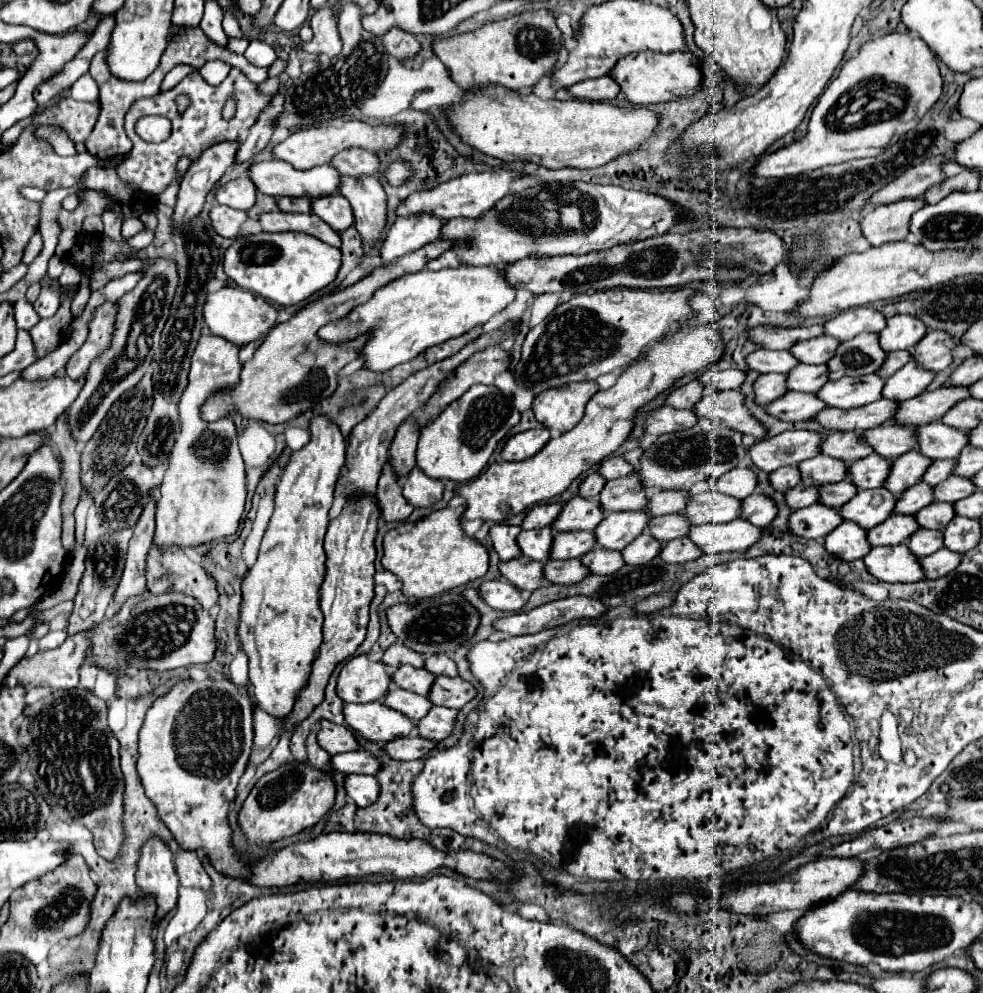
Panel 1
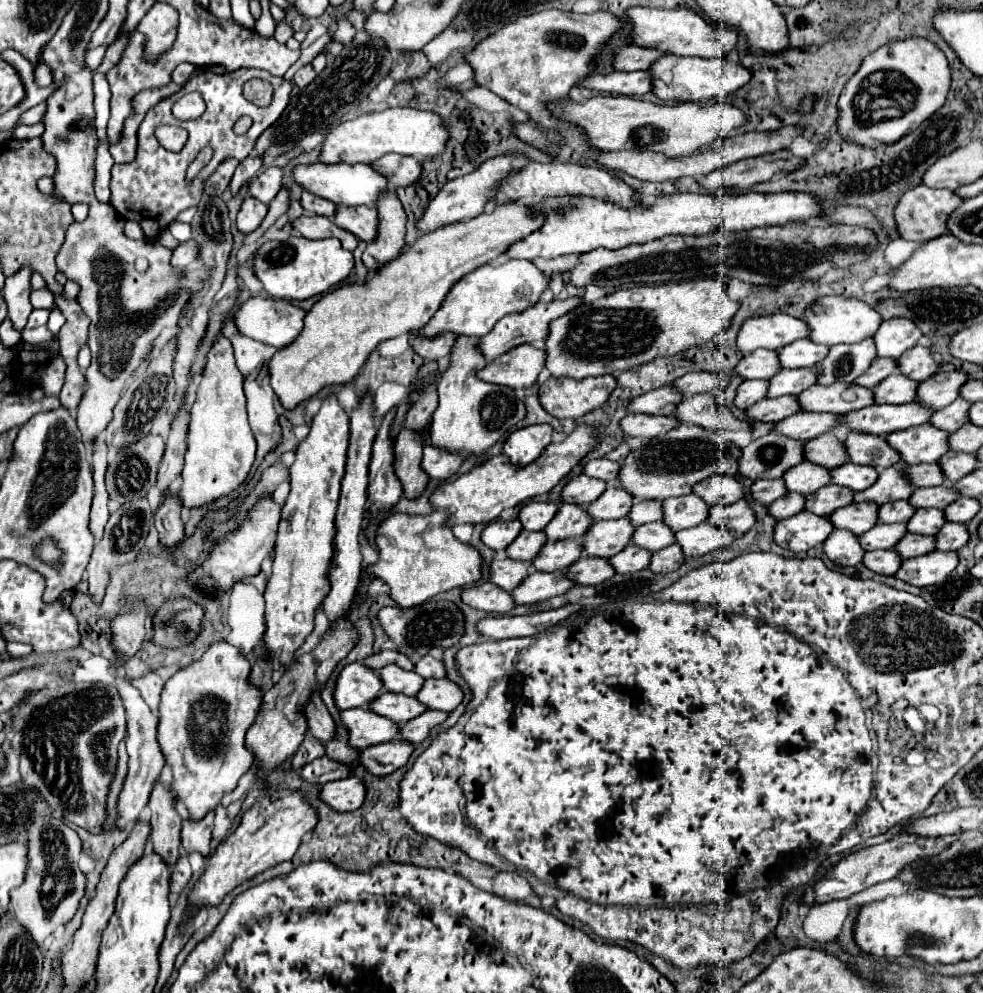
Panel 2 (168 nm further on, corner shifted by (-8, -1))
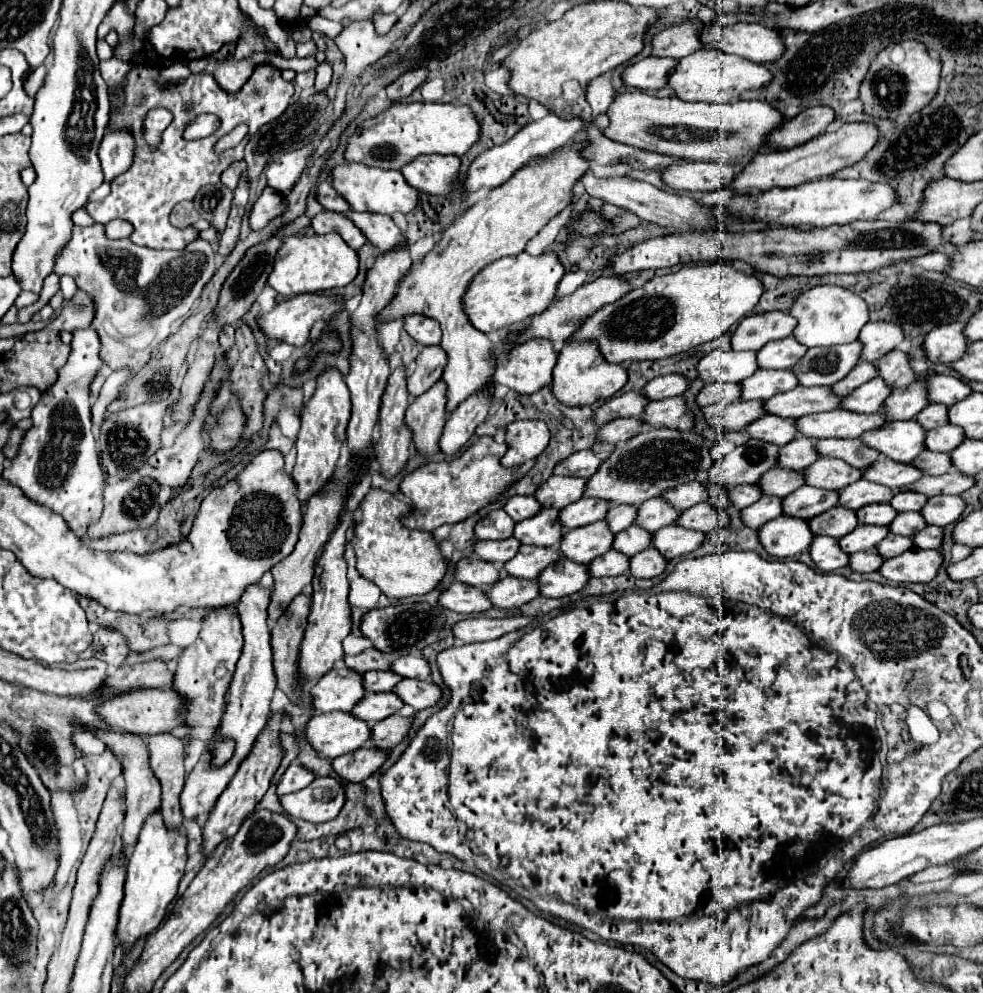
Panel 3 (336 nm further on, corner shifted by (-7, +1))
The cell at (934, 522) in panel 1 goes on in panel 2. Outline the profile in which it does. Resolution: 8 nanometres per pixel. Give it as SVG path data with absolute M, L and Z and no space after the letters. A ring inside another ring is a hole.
M918 508L916 516L908 520L908 532L934 536L946 524L946 514L942 508Z

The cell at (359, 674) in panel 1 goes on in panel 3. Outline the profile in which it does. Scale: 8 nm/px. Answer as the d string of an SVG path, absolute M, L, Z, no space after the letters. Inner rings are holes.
M333 668L311 688L311 704L315 712L343 710L351 712L353 706L363 698L363 680L353 670Z

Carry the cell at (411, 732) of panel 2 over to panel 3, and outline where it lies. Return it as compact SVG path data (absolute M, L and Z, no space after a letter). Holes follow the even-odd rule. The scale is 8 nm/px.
M401 716L385 718L371 726L371 742L379 750L389 750L403 740L409 726L411 726L411 718L401 718Z

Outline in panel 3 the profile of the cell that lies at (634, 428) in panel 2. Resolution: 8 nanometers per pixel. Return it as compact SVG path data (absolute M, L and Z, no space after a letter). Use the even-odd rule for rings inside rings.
M617 418L599 428L597 442L615 446L617 442L625 442L625 440L633 438L639 430L641 430L639 418Z

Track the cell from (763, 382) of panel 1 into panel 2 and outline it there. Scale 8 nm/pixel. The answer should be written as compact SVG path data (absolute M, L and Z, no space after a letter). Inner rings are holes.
M746 380L740 388L738 388L738 394L736 394L736 400L734 404L738 408L750 408L754 406L758 400L762 400L768 392L768 386L770 386L770 380Z

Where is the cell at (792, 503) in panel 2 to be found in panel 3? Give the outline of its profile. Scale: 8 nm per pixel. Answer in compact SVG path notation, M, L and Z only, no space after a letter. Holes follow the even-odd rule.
M761 496L757 502L753 502L751 506L743 508L741 510L741 522L747 526L747 528L761 528L765 522L777 518L783 514L783 508L779 506L781 498L765 498Z

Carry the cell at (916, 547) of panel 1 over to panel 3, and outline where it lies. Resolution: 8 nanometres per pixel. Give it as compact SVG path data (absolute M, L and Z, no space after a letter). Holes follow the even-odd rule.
M887 534L887 538L883 538L877 546L875 552L883 558L891 558L891 556L899 556L905 550L911 550L911 538L909 536L895 536L895 534Z

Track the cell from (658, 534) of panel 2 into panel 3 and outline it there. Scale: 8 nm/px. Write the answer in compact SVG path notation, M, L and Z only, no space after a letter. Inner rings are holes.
M629 526L627 530L615 534L613 538L613 550L625 554L625 556L635 556L639 550L645 550L651 546L651 534L647 534L647 530L639 530L639 526Z

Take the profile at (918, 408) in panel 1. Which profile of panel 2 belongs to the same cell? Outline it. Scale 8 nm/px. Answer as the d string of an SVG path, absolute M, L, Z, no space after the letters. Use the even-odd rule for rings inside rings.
M918 400L900 404L900 406L872 404L868 408L862 408L860 412L850 412L848 420L844 420L844 426L848 426L850 430L858 430L858 432L870 432L870 430L898 432L910 426L930 422L934 412L936 412L934 408Z

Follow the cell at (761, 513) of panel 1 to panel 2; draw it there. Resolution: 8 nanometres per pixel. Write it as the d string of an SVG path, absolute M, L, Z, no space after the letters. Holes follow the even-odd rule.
M738 500L728 506L712 506L708 522L720 528L732 528L736 534L746 534L756 524L756 516L750 502Z

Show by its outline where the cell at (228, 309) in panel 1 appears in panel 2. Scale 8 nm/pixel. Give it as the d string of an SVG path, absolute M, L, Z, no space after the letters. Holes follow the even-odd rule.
M252 296L234 312L234 324L240 334L244 334L252 340L258 340L262 344L270 344L274 348L284 348L290 342L294 342L294 338L300 334L304 314L306 314L304 310L300 310L298 306L294 306L288 300Z

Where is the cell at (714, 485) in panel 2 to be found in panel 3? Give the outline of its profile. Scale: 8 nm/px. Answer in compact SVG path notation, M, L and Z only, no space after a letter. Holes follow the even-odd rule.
M689 482L687 486L675 486L671 490L665 490L661 498L671 504L675 510L687 510L689 506L695 506L699 502L707 500L707 490L701 482Z

